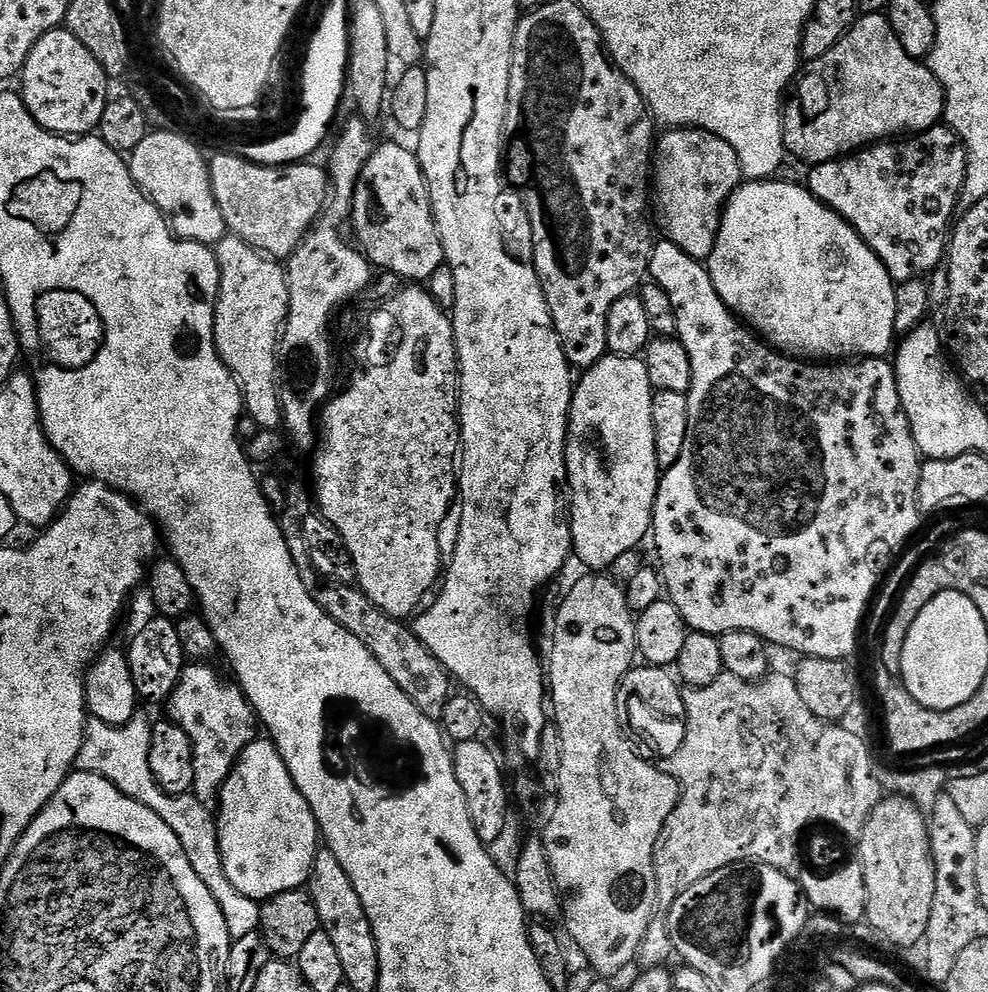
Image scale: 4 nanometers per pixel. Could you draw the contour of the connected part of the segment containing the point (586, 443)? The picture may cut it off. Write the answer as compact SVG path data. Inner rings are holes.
M605 354L593 368L587 369L579 377L572 394L572 409L568 415L568 446L566 462L568 463L568 486L570 489L570 515L572 518L572 551L575 559L580 559L588 570L608 570L615 560L623 558L627 552L632 552L645 539L649 539L652 531L652 511L656 505L656 495L660 489L662 469L658 466L658 454L654 446L654 414L652 413L652 398L654 389L643 359L634 356L613 356Z

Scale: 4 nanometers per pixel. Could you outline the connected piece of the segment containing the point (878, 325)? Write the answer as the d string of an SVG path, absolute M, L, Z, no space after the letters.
M780 179L748 180L744 182L741 188L739 185L733 191L728 203L725 204L720 218L720 229L718 230L716 245L706 262L708 273L710 273L714 282L714 290L718 290L725 306L732 309L733 313L743 317L761 337L766 338L767 343L773 349L779 350L781 353L791 354L796 358L887 357L893 351L894 341L897 339L896 314L898 315L898 299L895 296L897 285L894 283L891 274L888 273L883 262L876 257L874 250L870 250L867 242L856 233L856 229L844 221L833 208L827 208L813 192L808 191L803 183L791 184L788 180Z

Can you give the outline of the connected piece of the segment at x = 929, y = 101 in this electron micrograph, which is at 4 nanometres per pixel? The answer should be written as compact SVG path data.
M869 12L861 15L841 40L826 54L822 54L822 58L807 61L803 65L787 93L782 111L787 155L797 156L805 160L808 166L815 166L842 156L851 156L889 138L919 134L937 127L944 118L944 87L927 63L906 54L887 15Z

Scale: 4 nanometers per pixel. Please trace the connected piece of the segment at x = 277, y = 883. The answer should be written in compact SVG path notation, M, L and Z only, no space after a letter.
M257 738L246 746L244 755L232 767L228 781L218 793L218 804L221 804L220 817L216 820L214 831L220 840L226 876L236 890L246 898L263 902L283 892L303 889L311 881L312 867L322 844L322 833L316 824L312 807L298 790L286 762L271 739Z

